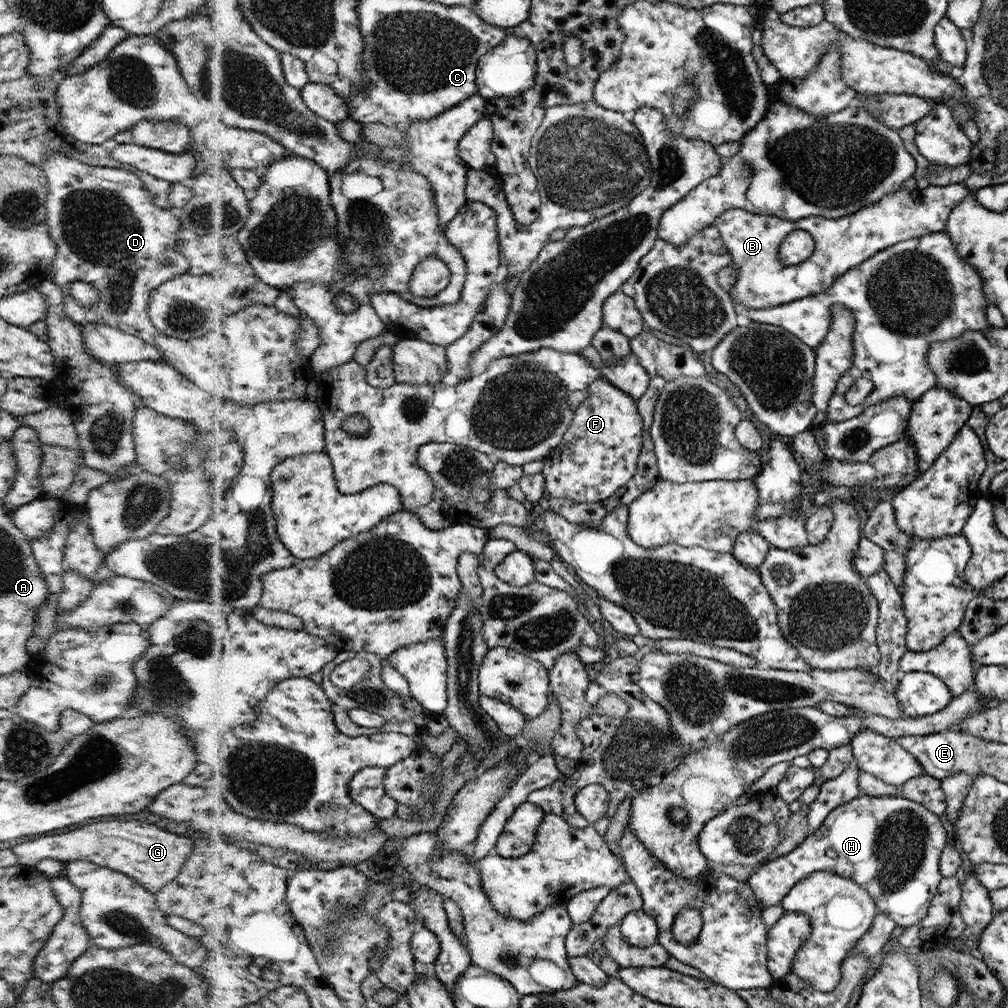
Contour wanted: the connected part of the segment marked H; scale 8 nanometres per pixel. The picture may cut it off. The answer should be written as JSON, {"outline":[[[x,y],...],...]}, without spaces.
{"outline":[[[859,796],[854,798],[851,802],[841,804],[838,806],[826,819],[824,826],[818,828],[818,831],[814,834],[807,835],[803,842],[794,850],[792,850],[787,856],[778,858],[777,860],[770,860],[763,864],[762,867],[754,870],[750,874],[747,883],[754,889],[755,897],[757,901],[764,904],[764,908],[770,908],[770,906],[776,906],[783,902],[791,888],[798,884],[800,880],[806,879],[809,875],[816,871],[828,870],[828,872],[836,873],[836,876],[844,876],[850,878],[856,882],[856,884],[862,885],[867,891],[875,898],[876,904],[879,905],[880,912],[886,914],[891,920],[894,920],[900,927],[910,927],[914,924],[920,923],[928,915],[930,910],[931,900],[935,898],[936,891],[939,884],[943,880],[943,873],[940,872],[939,864],[942,861],[943,852],[946,850],[946,840],[948,835],[946,828],[942,826],[940,818],[935,813],[932,813],[930,809],[924,808],[922,804],[918,804],[915,801],[907,800],[906,797],[901,796]]]}

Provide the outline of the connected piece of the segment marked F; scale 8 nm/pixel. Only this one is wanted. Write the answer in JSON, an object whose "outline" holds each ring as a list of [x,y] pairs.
{"outline":[[[602,376],[590,386],[590,394],[576,410],[563,443],[543,459],[541,473],[547,479],[546,488],[551,497],[580,503],[598,502],[616,494],[620,487],[634,478],[638,470],[639,456],[643,451],[643,417],[639,412],[638,401]]]}

